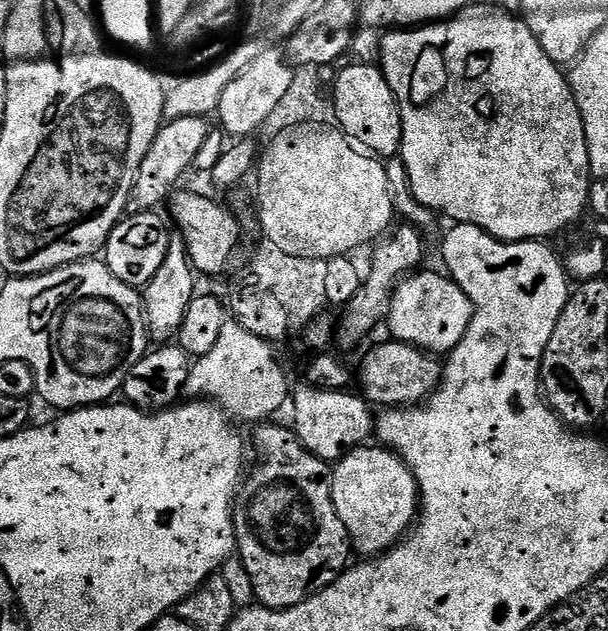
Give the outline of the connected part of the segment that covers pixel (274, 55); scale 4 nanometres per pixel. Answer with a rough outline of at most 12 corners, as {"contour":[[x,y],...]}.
{"contour":[[282,48],[260,51],[221,95],[231,139],[255,137],[296,70]]}

